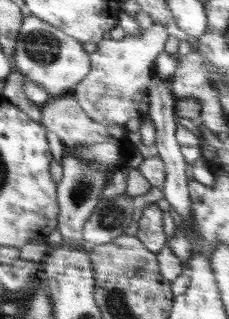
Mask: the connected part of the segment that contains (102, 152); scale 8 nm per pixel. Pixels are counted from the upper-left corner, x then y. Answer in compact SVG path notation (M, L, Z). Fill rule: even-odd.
M102 143L99 145L82 145L74 153L64 152L62 157L62 179L58 183L58 201L62 201L62 217L58 217L58 231L63 241L69 244L76 244L85 247L83 238L83 227L88 218L92 215L96 204L99 202L100 194L105 189L104 183L109 183L107 173L109 169L118 168L121 164L118 143ZM97 159L96 164L82 163L82 160Z

